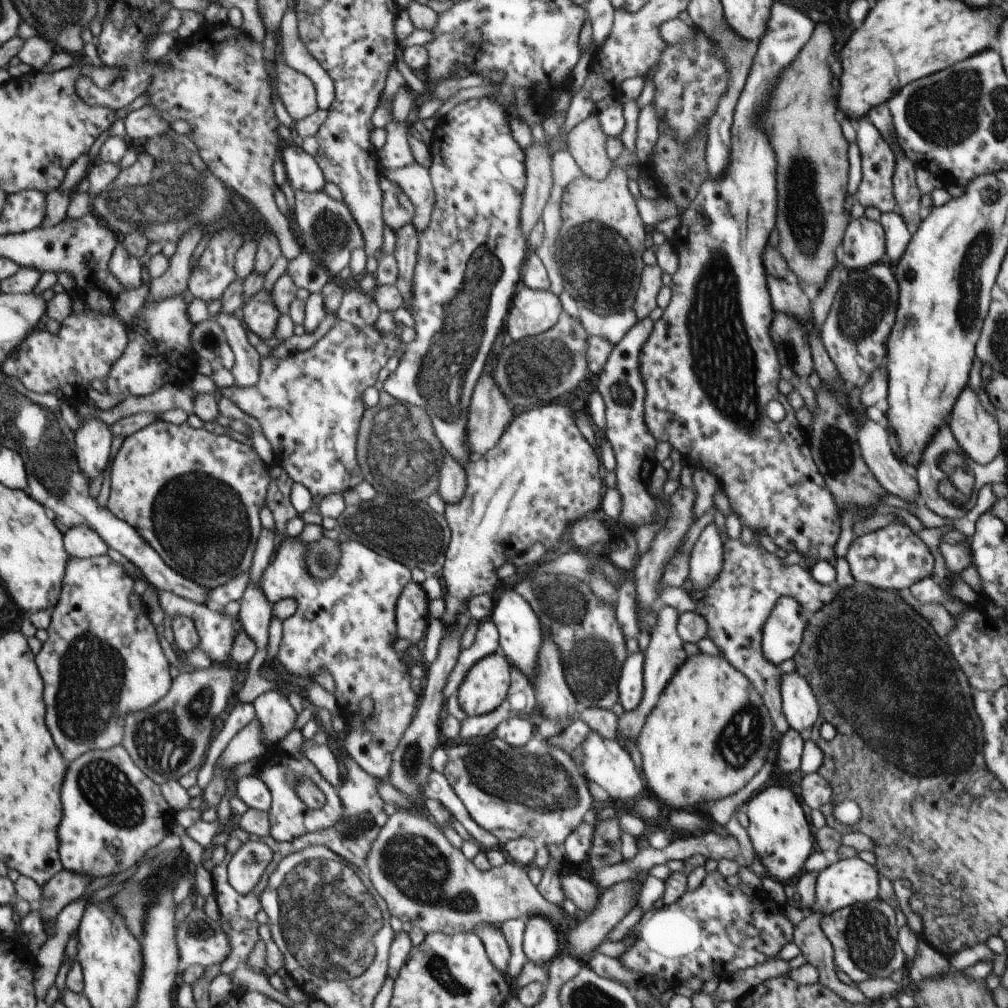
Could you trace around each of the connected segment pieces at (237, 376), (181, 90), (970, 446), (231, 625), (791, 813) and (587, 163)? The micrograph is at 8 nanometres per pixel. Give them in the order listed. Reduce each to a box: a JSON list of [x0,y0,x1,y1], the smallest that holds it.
[[214,312,261,387],[149,24,304,261],[948,384,1004,464],[158,591,241,664],[743,785,814,883],[567,113,614,180]]

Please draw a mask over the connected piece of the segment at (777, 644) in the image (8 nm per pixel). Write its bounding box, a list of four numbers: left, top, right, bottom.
[762,597,808,666]

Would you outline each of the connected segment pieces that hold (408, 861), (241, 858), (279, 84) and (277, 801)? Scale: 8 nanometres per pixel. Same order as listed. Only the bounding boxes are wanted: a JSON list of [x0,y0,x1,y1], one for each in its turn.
[[365,808,565,935],[228,842,272,895],[276,50,319,122],[257,749,343,843]]

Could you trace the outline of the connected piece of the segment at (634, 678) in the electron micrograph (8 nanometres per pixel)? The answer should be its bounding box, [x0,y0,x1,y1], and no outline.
[617,651,645,711]

